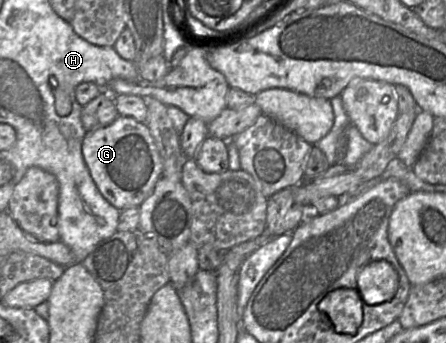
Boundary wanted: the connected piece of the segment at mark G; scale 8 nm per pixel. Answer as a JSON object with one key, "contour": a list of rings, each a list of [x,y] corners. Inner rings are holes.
{"contour":[[[119,115],[110,125],[89,131],[82,143],[82,154],[98,190],[120,211],[140,207],[163,173],[163,163],[146,123]]]}

